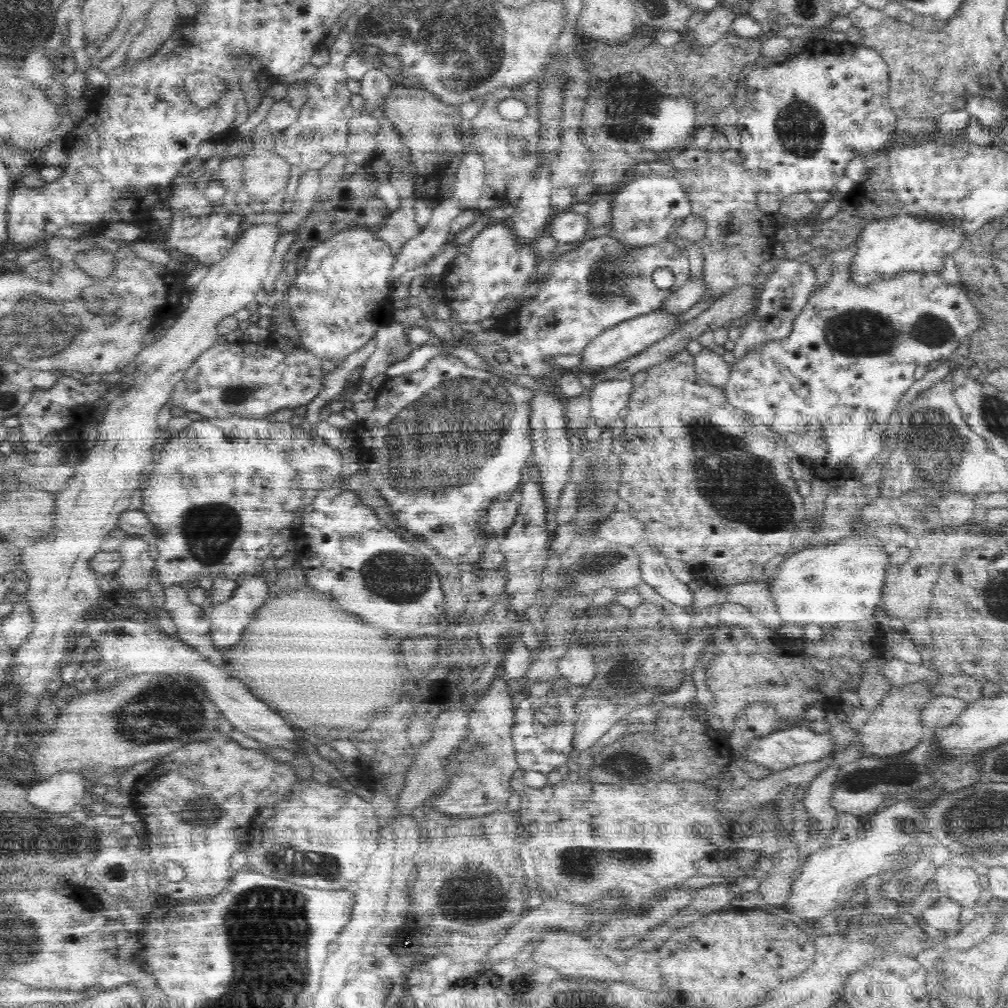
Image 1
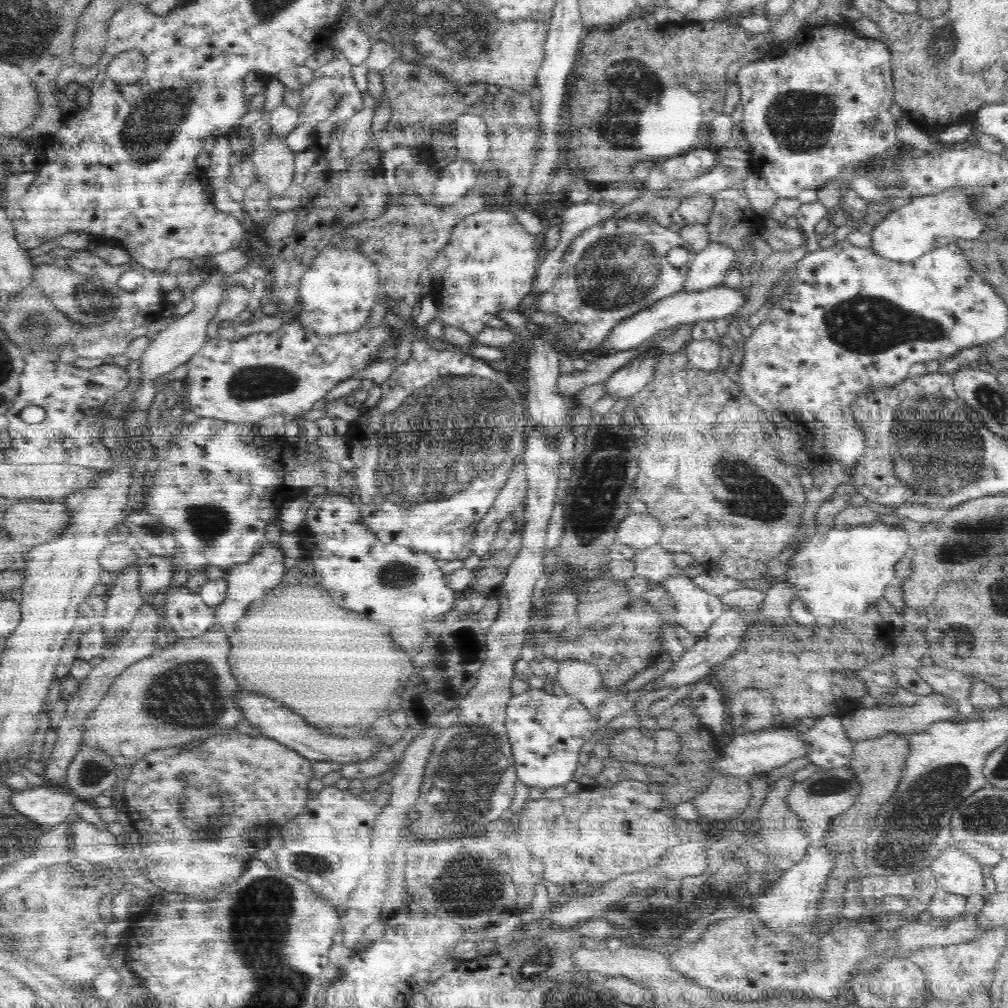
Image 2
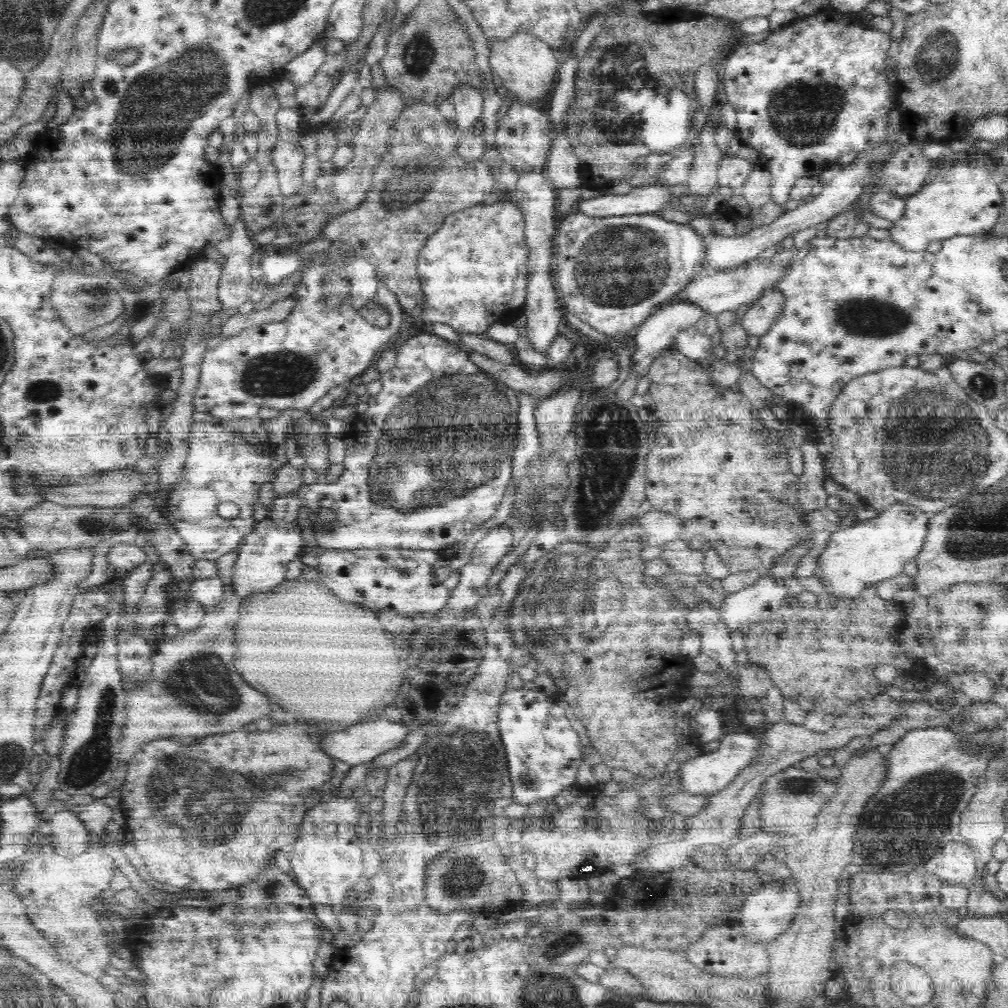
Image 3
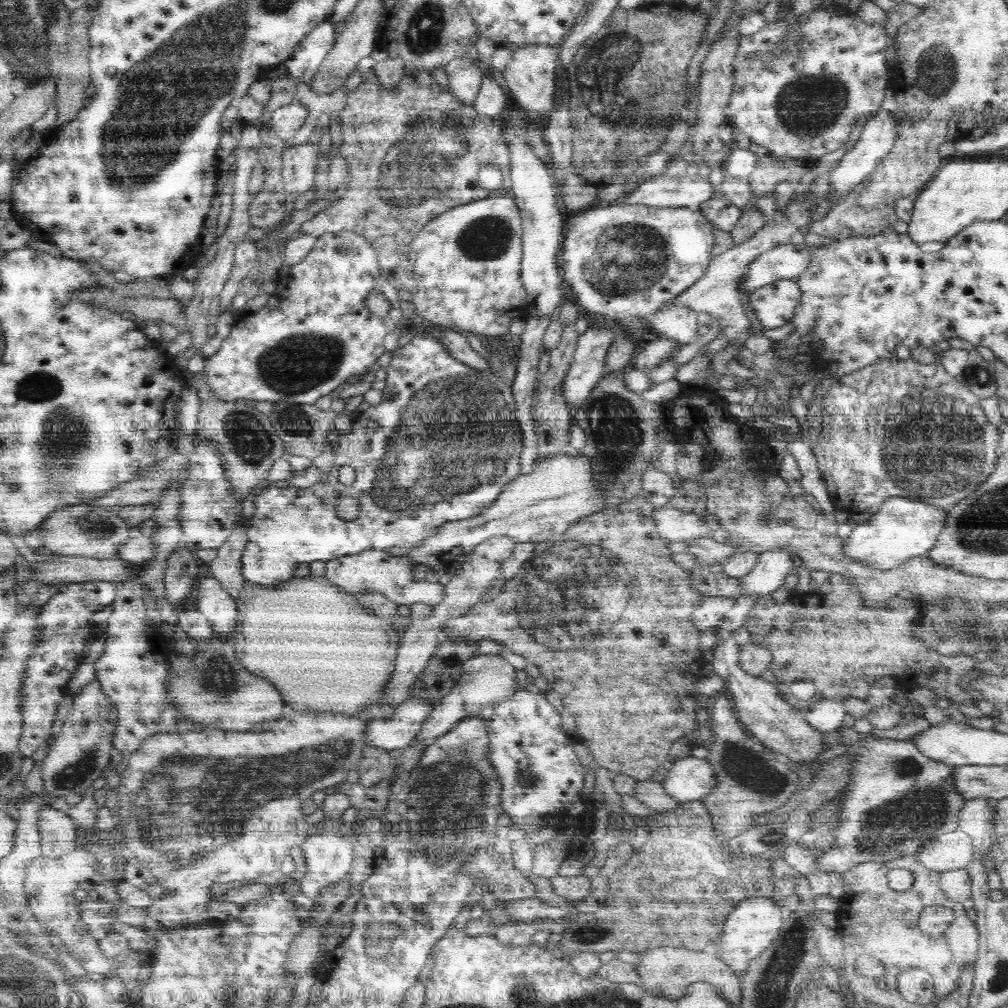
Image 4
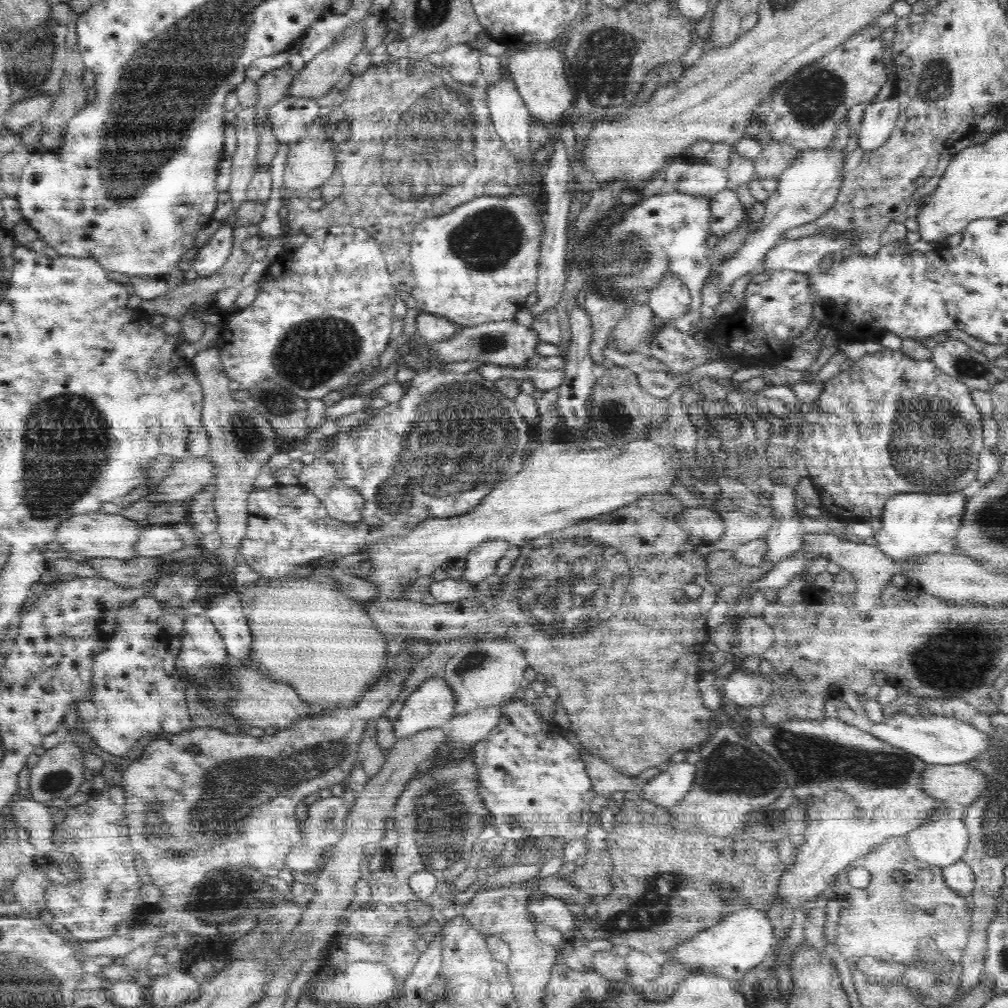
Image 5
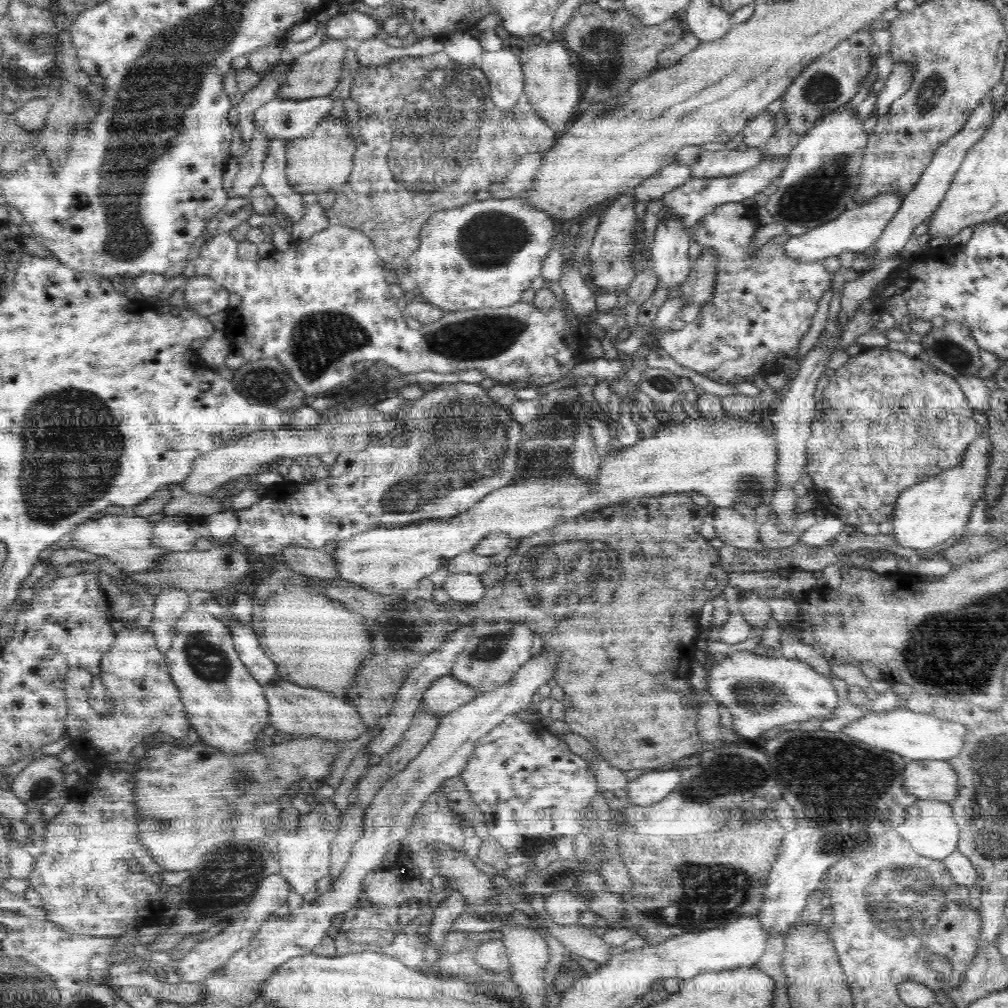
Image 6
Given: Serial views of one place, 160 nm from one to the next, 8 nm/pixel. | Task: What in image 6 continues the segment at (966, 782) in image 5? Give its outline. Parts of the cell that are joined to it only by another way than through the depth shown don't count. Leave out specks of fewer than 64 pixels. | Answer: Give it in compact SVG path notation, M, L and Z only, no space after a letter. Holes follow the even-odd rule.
M907 761L903 775L905 791L918 799L952 803L957 798L958 777L948 761Z

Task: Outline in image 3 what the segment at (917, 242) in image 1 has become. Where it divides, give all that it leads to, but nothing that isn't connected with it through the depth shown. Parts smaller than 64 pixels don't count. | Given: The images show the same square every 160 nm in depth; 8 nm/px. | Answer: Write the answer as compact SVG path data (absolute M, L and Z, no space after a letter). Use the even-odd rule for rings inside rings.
M959 161L930 180L918 193L907 196L906 212L893 222L888 239L912 253L926 251L932 241L944 242L961 235L980 237L996 224L1002 202L1001 181L995 177L995 172L989 172L983 165L976 168Z

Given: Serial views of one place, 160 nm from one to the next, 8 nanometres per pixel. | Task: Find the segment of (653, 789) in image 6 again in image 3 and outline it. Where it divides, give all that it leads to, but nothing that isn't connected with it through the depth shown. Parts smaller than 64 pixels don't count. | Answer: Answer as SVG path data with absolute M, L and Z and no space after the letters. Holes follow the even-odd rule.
M732 732L732 734L726 734L721 738L717 750L711 753L702 753L680 764L678 770L681 778L680 789L682 789L682 792L688 792L695 796L712 796L724 790L758 756L758 750L760 750L759 732Z

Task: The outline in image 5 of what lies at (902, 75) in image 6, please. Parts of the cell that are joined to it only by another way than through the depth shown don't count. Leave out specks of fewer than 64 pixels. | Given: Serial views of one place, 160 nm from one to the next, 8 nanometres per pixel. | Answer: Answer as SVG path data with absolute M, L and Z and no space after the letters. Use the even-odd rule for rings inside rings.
M894 94L879 103L867 105L858 134L858 146L863 152L880 148L890 138L899 115L899 101Z

